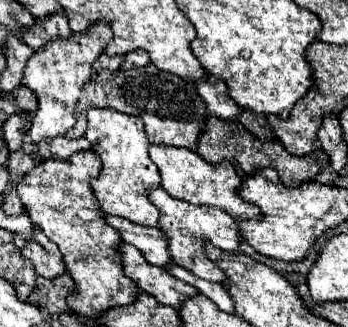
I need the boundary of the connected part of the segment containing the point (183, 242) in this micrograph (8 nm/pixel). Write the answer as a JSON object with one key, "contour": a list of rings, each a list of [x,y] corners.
{"contour":[[[156,187],[150,191],[150,201],[160,209],[162,217],[160,217],[160,229],[166,233],[168,241],[170,241],[170,255],[172,259],[188,269],[190,273],[206,279],[206,281],[214,281],[214,283],[222,283],[226,285],[228,277],[226,273],[206,257],[206,249],[204,243],[210,241],[214,247],[228,251],[228,253],[238,253],[242,239],[242,233],[238,229],[238,221],[234,217],[230,217],[228,213],[216,209],[216,207],[206,207],[206,205],[192,205],[188,201],[182,199],[174,199],[170,197],[162,187]]]}

